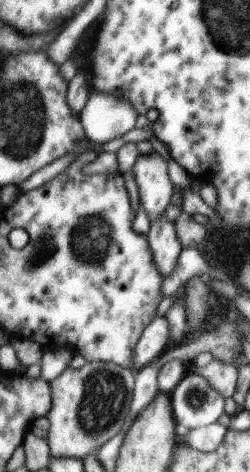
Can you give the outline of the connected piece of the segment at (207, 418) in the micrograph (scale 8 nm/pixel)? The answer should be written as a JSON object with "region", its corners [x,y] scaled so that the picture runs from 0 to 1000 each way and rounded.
{"region":[[[776,780],[744,788],[676,839],[688,875],[700,879],[700,898],[712,907],[820,905],[864,896],[868,888],[896,877],[896,845],[836,820],[820,801],[804,799]]]}

